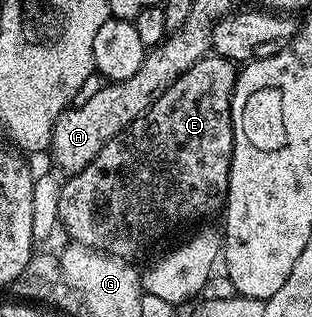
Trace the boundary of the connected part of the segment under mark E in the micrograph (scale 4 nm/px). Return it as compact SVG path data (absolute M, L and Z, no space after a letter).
M207 55L203 59L199 59L193 66L183 75L179 75L160 95L153 101L153 106L147 111L143 111L143 115L139 115L139 119L135 119L121 132L115 135L115 139L111 139L103 147L103 151L99 151L99 155L95 155L95 159L91 159L91 163L87 163L87 167L83 167L80 173L72 174L62 184L59 193L59 225L69 236L70 242L86 245L92 249L98 249L101 253L110 253L112 257L124 257L126 259L137 259L137 256L145 249L145 244L153 237L156 229L161 229L165 225L165 221L197 221L200 217L209 217L212 213L220 214L225 204L225 196L229 190L229 172L231 171L231 155L233 154L233 124L231 123L231 99L233 98L233 88L237 82L239 69L234 62L227 60L225 57L216 55Z

